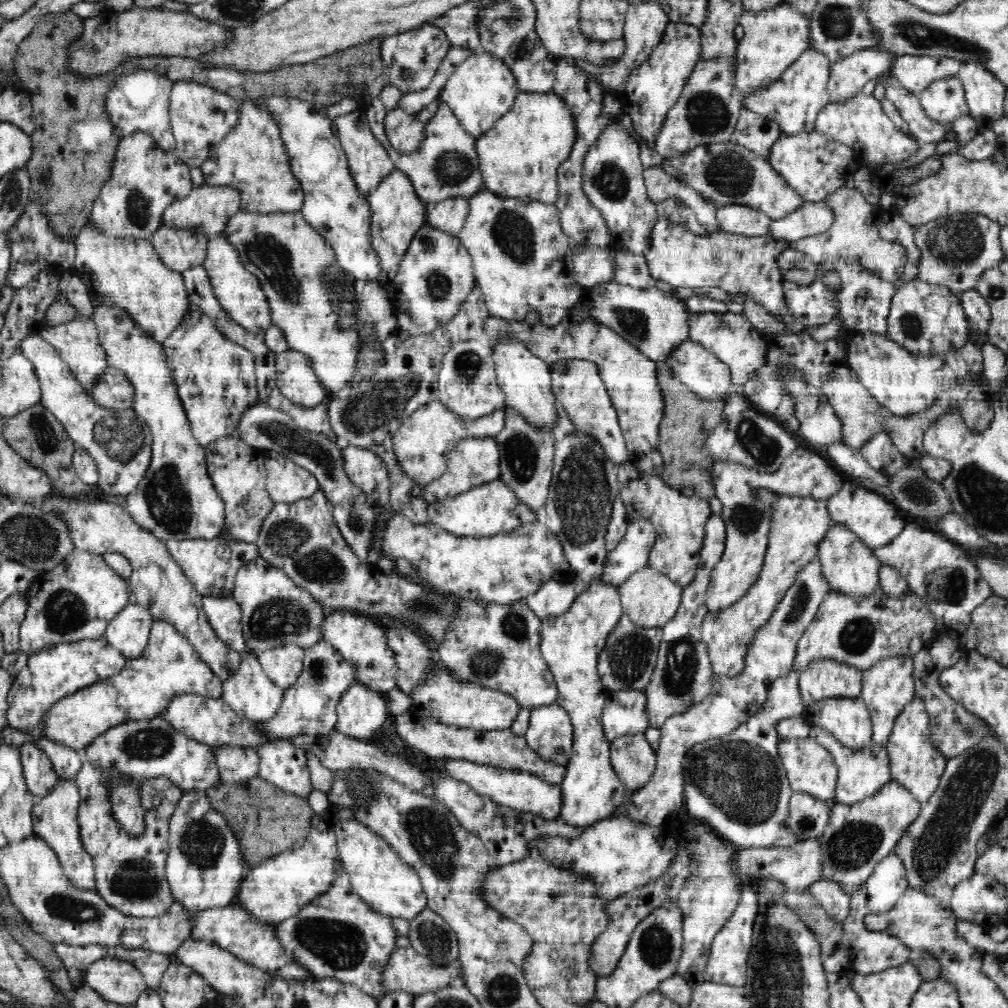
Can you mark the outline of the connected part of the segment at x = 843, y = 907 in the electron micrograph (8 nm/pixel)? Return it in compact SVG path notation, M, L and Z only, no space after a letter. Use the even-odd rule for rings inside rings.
M820 882L812 884L808 888L809 892L817 898L818 906L833 919L833 922L843 923L849 916L850 902L848 894L834 882Z

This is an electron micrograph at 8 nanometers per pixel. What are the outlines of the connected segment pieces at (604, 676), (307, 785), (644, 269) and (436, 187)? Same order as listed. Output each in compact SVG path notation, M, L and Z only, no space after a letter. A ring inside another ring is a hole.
M622 614L620 622L616 624L616 628L608 634L604 645L604 650L601 650L599 656L599 665L597 666L598 675L601 679L601 684L609 691L618 690L640 690L644 691L646 685L650 683L655 667L656 654L658 646L661 644L663 636L662 628L645 628L637 626L636 630L628 635L624 635L624 618L626 614Z
M277 740L276 742L264 742L264 744L256 746L256 753L260 757L258 776L284 791L297 794L306 799L309 798L314 786L310 781L310 770L308 769L308 758L305 749L301 749L288 740Z
M622 245L610 246L610 249L614 256L614 281L639 289L655 286L657 280L650 276L648 263L642 255L628 253Z
M373 98L372 102L365 105L372 133L391 156L395 168L408 175L422 202L432 204L450 198L470 199L474 194L488 189L480 172L475 145L477 137L473 137L467 133L467 130L464 130L458 117L454 115L448 105L437 101L436 114L425 122L425 138L420 148L411 153L398 152L387 140L385 126L382 124L383 109L384 106L379 98Z

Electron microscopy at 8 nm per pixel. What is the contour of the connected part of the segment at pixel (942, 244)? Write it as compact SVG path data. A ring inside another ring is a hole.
M974 213L945 215L917 227L914 240L921 254L917 278L928 284L946 286L958 297L974 289L980 274L1007 260L1000 246L1000 227L992 219Z

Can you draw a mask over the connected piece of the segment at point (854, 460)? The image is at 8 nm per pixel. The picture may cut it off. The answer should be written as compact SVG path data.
M843 442L833 443L830 447L826 447L826 454L835 468L840 468L847 475L860 478L864 483L870 481L875 486L888 486L888 478L874 471L862 457L860 450L851 448Z

